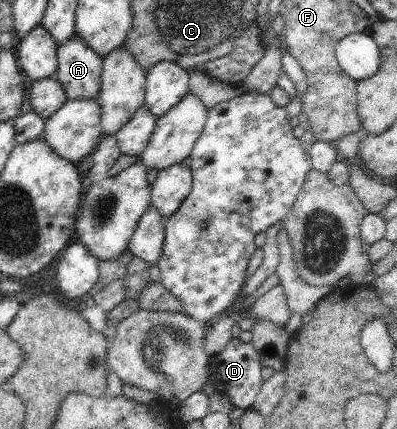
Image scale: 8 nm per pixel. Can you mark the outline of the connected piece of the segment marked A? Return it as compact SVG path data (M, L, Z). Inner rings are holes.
M75 35L57 49L54 75L64 88L67 99L95 99L101 88L103 58Z

